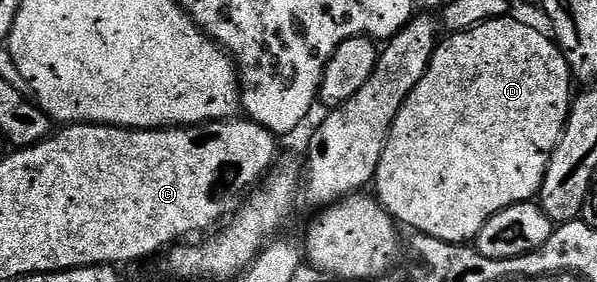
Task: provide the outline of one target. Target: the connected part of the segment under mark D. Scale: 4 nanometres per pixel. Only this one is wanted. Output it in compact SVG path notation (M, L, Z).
M513 16L501 17L495 21L486 21L463 33L447 36L438 46L434 58L430 60L428 71L420 83L408 95L408 99L400 107L396 119L390 128L390 137L380 159L378 176L376 178L376 196L389 210L390 216L398 222L399 226L410 228L414 233L423 233L436 239L444 239L448 243L470 243L477 238L478 232L500 211L521 201L534 201L542 191L546 172L549 169L550 159L554 149L561 141L565 131L566 121L569 119L572 104L570 81L572 74L566 56L558 48L558 42L553 36L541 33L534 25L526 21L514 21Z

